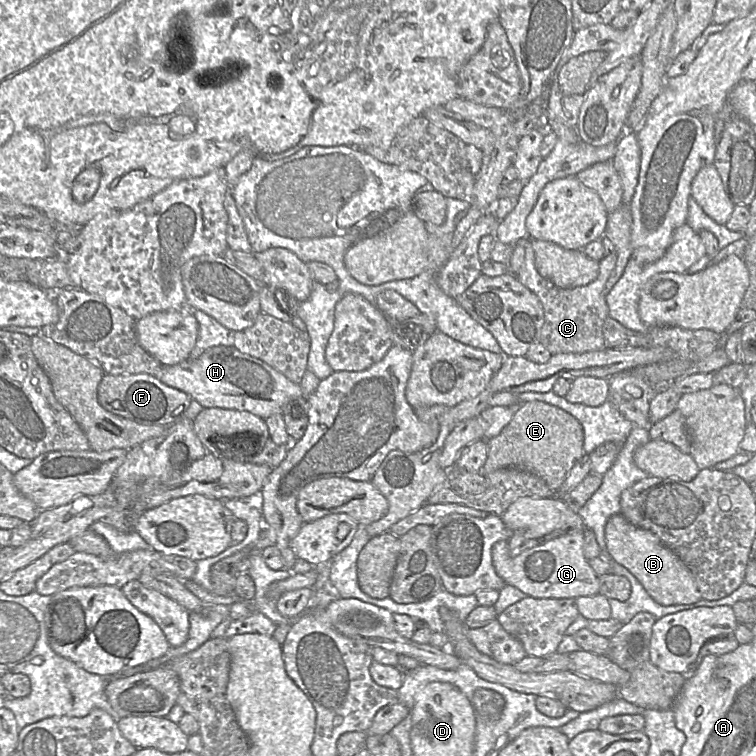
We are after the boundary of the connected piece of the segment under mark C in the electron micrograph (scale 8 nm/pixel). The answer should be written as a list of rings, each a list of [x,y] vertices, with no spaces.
[[[526,240],[524,261],[516,276],[541,302],[544,311],[544,323],[541,327],[539,342],[552,355],[558,353],[584,353],[606,349],[602,332],[604,321],[609,317],[605,284],[615,268],[616,261],[616,252],[605,254],[599,260],[599,274],[593,282],[576,288],[560,288],[542,277],[537,271],[535,253],[531,241]]]

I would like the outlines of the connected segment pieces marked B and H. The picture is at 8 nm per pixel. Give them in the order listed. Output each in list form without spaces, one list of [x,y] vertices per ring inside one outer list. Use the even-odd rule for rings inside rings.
[[[620,513],[607,521],[605,540],[611,557],[628,569],[657,603],[664,606],[686,605],[702,599],[690,568],[654,533],[631,524]]]
[[[214,346],[199,357],[179,364],[164,366],[159,380],[187,393],[204,408],[224,408],[248,411],[262,419],[282,413],[286,404],[303,396],[296,384],[264,361],[240,352],[234,346]]]

